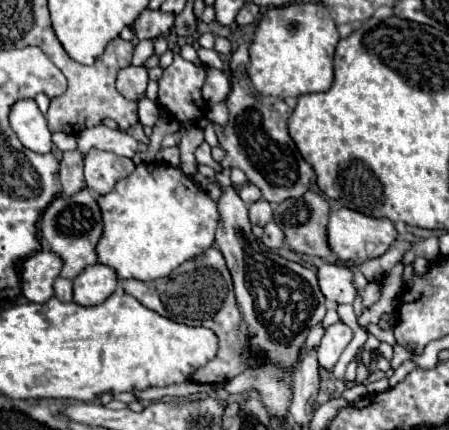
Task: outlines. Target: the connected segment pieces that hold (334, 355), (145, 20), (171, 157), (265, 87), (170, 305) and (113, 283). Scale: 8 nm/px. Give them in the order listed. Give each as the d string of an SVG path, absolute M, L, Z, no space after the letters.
M343 322L329 326L325 330L325 336L323 336L319 348L317 348L319 366L325 368L325 370L333 370L333 366L337 364L341 352L351 342L351 338L353 338L353 330L347 328Z
M145 10L135 20L135 34L139 40L157 38L161 34L167 34L173 22L175 22L175 14L169 14L163 10Z
M173 146L173 148L161 148L161 150L157 152L157 160L179 168L179 166L181 166L181 152L179 152L179 146Z
M297 2L281 8L269 8L261 16L249 48L251 62L247 74L251 84L259 94L281 100L309 92L325 92L333 84L333 54L337 42L337 26L323 4Z
M217 248L205 250L201 256L187 260L183 266L175 268L165 280L151 280L151 282L139 282L139 280L123 280L121 282L123 292L135 296L139 302L155 310L157 314L187 324L187 326L205 326L211 328L219 338L219 350L217 356L207 362L203 368L195 370L189 380L197 384L223 384L231 378L235 378L243 366L239 362L239 354L245 346L245 332L243 332L243 316L239 312L239 306L235 302L233 294L233 282L231 274L227 272L223 254Z
M93 264L73 280L75 294L73 300L81 306L101 304L115 290L117 290L117 272L105 264Z

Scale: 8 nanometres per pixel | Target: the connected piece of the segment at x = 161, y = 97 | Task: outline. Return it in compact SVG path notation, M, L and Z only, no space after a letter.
M175 54L173 64L165 68L157 82L157 104L179 124L205 118L207 104L201 96L205 76L205 66L195 66L193 62L181 58L181 54Z

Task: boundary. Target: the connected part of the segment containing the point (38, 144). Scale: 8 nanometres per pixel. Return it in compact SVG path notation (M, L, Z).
M17 100L11 106L9 122L27 150L33 150L37 154L51 152L51 132L35 100Z

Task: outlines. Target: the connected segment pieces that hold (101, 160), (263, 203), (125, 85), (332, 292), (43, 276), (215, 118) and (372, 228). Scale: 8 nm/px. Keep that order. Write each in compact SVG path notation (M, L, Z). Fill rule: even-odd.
M93 148L85 156L87 186L101 196L111 192L111 188L123 176L129 176L133 170L135 170L135 164L131 158L121 158L121 156L115 156L113 152Z
M259 200L255 204L249 206L249 220L251 224L259 224L259 226L265 226L267 222L273 220L273 212L271 212L271 206L267 200Z
M127 66L117 74L117 90L129 100L139 100L145 94L147 82L147 70L143 66Z
M313 258L307 262L313 262L319 268L317 278L319 278L321 292L327 300L337 302L337 304L351 304L353 302L357 290L353 286L353 272L349 268L331 264L323 258Z
M41 250L27 258L21 268L21 288L29 302L47 302L53 296L53 282L63 268L63 260L51 252Z
M219 102L219 104L211 106L209 112L207 112L207 118L209 118L211 122L215 122L215 124L221 124L221 126L227 124L227 116L229 116L229 112L227 112L225 102Z
M341 208L331 212L329 216L329 246L339 256L339 260L355 260L363 262L369 258L377 258L389 250L389 246L397 240L397 230L387 218L373 218L361 212Z

